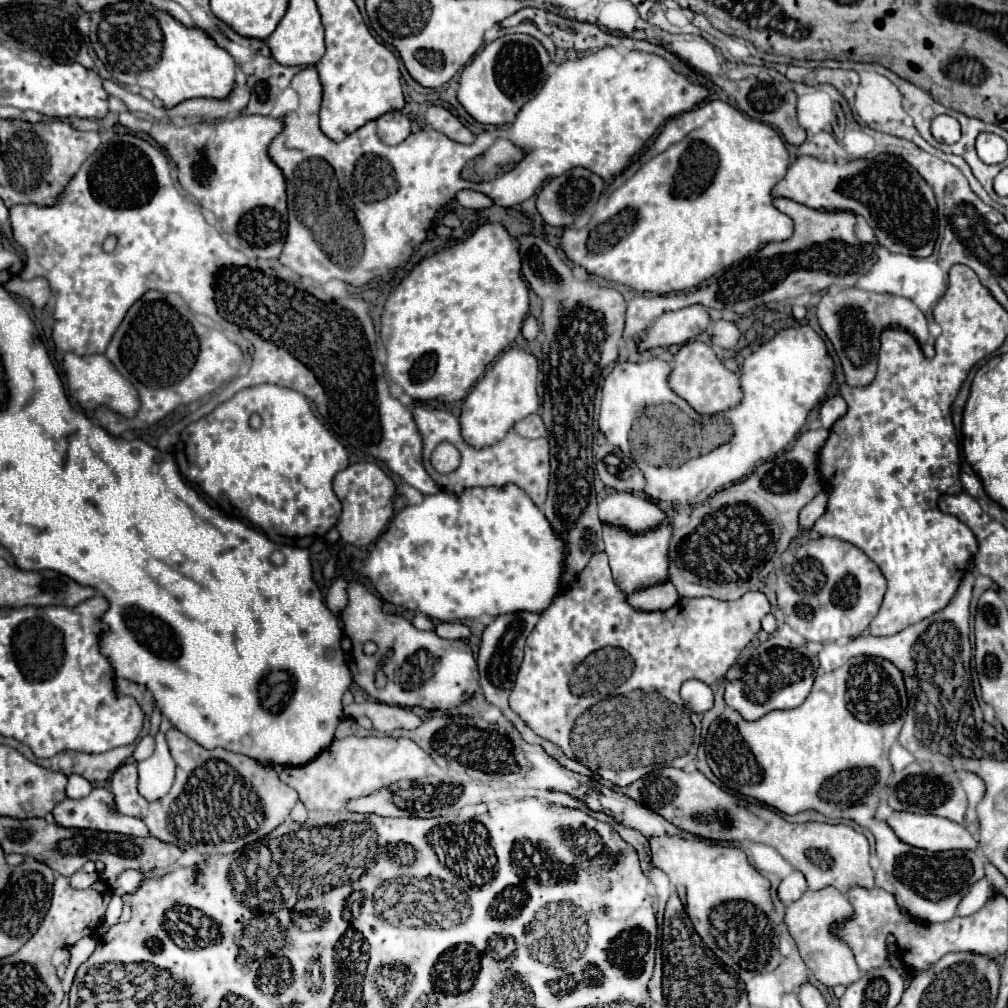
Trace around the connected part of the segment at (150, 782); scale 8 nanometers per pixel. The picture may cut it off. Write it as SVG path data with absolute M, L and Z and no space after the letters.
M158 731L154 741L156 741L154 753L138 763L138 777L140 777L138 791L150 801L156 801L170 791L174 781L174 769L176 769L164 733Z

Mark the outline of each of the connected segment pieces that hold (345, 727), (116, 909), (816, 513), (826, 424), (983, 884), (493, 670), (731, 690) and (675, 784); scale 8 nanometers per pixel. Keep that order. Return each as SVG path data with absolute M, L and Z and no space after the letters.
M342 719L338 723L338 729L334 733L334 739L342 739L342 737L348 737L348 735L356 735L356 737L362 737L362 735L378 735L376 731L366 731L362 729L354 719Z
M112 895L112 899L108 903L108 909L106 909L106 915L104 915L102 929L98 929L98 933L106 933L114 923L118 923L120 913L122 913L122 899L118 895Z
M820 491L806 507L802 507L802 511L800 511L800 527L810 529L814 525L814 521L824 513L826 501L828 501L828 493Z
M832 395L822 401L822 405L819 407L819 419L824 428L830 429L846 411L846 401L840 395Z
M980 879L976 885L972 885L972 889L966 893L966 897L962 899L962 903L958 905L958 915L972 915L976 913L992 895L992 889L988 887L986 879Z
M510 613L510 615L500 615L494 619L494 623L490 623L484 633L482 633L482 643L480 643L480 653L478 653L478 667L480 667L480 685L484 689L484 697L488 703L496 705L502 709L502 713L506 715L506 719L510 719L516 729L522 733L522 737L528 741L528 743L536 743L536 745L542 745L544 751L554 757L562 767L570 769L570 771L576 771L576 773L582 773L582 775L588 775L588 777L594 777L590 769L586 769L582 763L578 761L572 761L568 759L562 749L542 737L538 737L522 719L520 715L516 715L510 705L508 705L508 695L514 687L514 679L516 679L516 673L518 673L518 667L520 667L520 661L522 661L522 655L524 655L524 639L526 635L530 635L530 631L534 629L538 621L538 615L536 613Z
M768 637L752 653L744 651L726 675L726 705L734 707L746 721L756 721L774 709L794 709L804 703L814 683L814 665L808 651L782 637Z
M660 767L660 769L654 769L646 777L634 781L632 785L628 785L628 787L624 787L620 791L624 795L632 797L638 803L644 803L654 813L662 815L666 821L674 823L676 827L680 827L680 829L684 829L688 833L694 833L698 837L714 839L714 841L746 841L748 839L748 841L754 841L754 843L764 843L764 845L774 847L794 869L804 873L804 877L808 881L808 887L814 889L814 891L822 889L826 885L832 885L842 893L848 891L854 885L866 887L866 889L874 887L874 871L870 867L868 839L862 833L854 831L852 827L828 825L828 823L788 823L776 811L766 809L764 805L742 805L734 795L722 791L718 785L714 785L700 771L686 773L686 771L674 769L674 767Z

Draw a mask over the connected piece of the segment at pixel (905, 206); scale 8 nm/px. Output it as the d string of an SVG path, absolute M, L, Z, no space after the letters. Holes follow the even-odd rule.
M878 155L876 159L856 159L844 165L826 163L816 157L798 157L784 179L772 189L772 197L786 197L824 211L854 211L862 215L876 231L878 243L892 253L928 257L938 239L936 201L930 185L904 159ZM882 165L882 173L880 173Z

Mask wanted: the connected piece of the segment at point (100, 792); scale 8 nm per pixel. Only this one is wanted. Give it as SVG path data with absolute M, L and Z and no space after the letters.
M96 787L84 799L64 799L54 807L52 815L60 827L74 829L96 829L96 831L112 831L132 837L146 837L148 827L142 819L124 817L112 811L114 797L106 787Z

